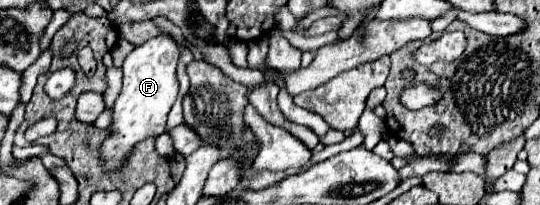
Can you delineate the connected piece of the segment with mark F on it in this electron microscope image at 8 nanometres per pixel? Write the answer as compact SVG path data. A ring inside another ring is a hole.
M169 34L147 40L127 54L123 62L123 90L113 104L113 124L109 126L109 138L101 146L101 158L105 160L107 170L117 170L137 142L165 132L167 114L179 92L179 56L181 46Z

